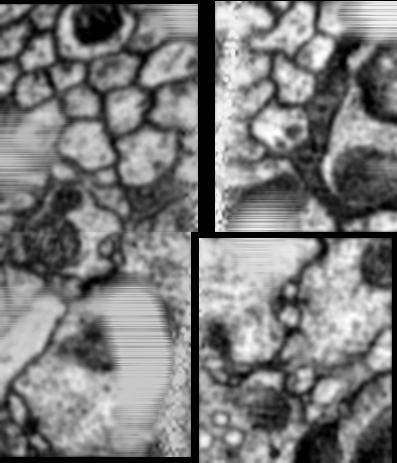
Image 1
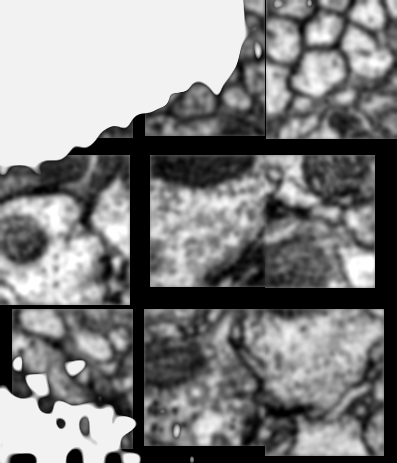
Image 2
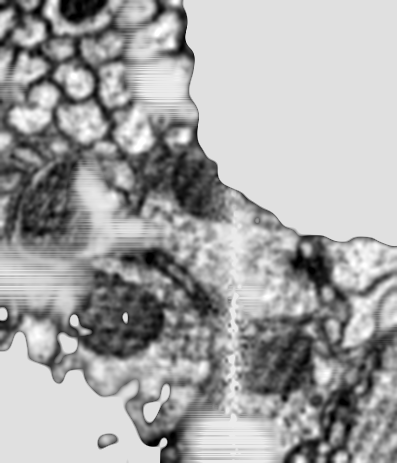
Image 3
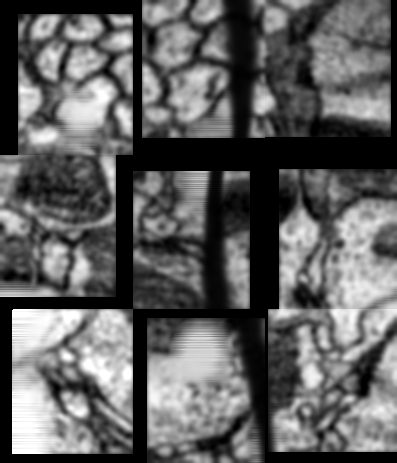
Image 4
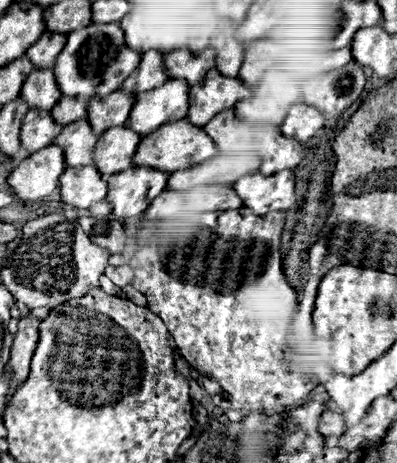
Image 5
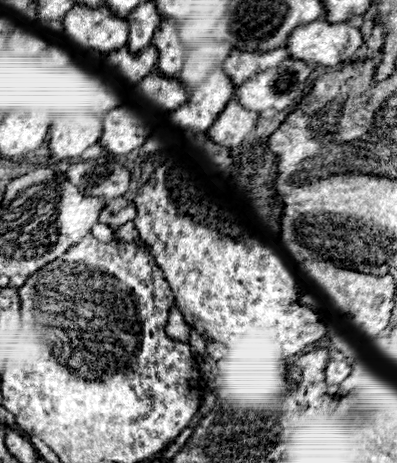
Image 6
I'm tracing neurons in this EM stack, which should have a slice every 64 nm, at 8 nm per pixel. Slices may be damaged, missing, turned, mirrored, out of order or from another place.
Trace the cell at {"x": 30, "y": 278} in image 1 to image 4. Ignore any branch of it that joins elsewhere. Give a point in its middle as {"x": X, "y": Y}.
{"x": 56, "y": 253}

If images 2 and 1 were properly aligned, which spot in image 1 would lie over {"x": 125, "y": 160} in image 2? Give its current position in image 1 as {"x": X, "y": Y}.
{"x": 298, "y": 185}

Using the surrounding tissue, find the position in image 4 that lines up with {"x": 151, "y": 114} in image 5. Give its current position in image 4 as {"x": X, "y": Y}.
{"x": 209, "y": 13}

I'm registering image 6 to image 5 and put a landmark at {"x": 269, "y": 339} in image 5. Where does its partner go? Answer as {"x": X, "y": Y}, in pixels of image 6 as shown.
{"x": 271, "y": 295}

